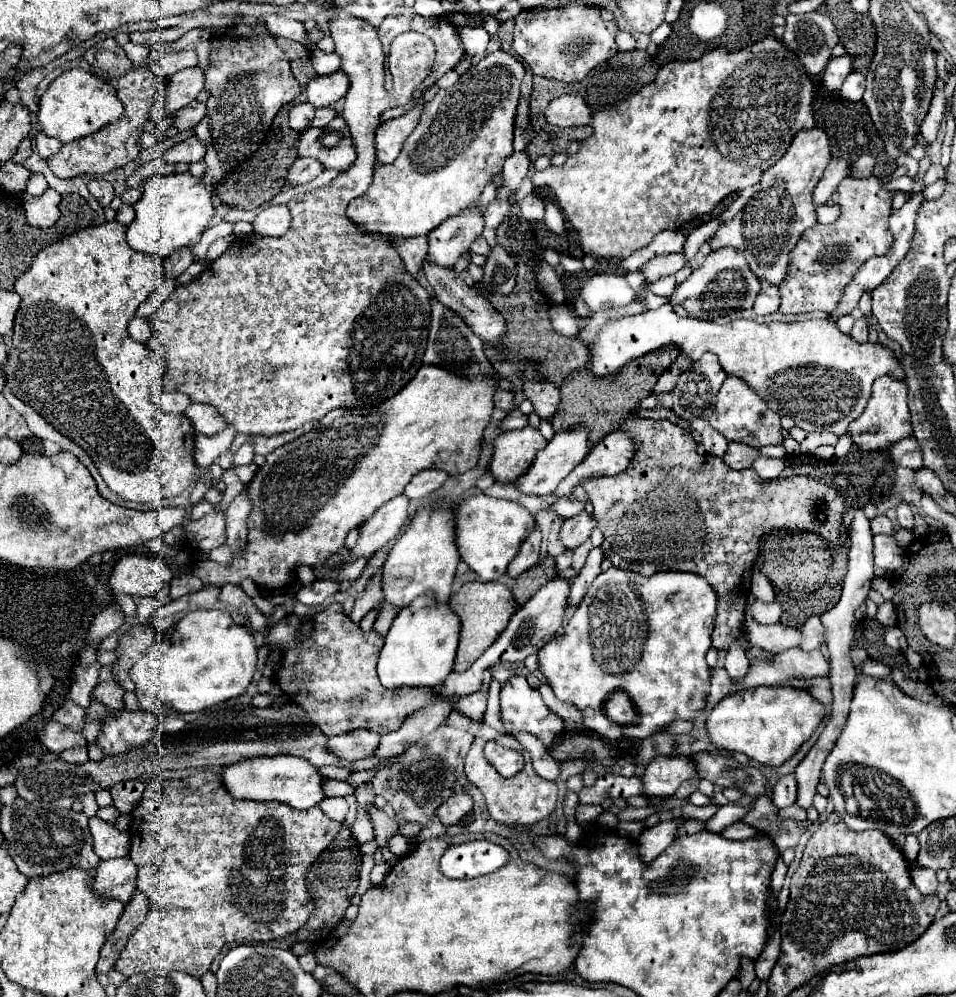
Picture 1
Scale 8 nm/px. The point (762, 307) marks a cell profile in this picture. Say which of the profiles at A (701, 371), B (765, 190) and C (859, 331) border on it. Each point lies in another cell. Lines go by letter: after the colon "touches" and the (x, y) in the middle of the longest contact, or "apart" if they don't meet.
A: apart
B: touches (768, 281)
C: apart

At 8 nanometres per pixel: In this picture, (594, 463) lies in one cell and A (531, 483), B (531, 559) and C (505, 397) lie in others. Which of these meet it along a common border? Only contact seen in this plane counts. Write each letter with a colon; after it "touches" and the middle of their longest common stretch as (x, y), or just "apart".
A: touches (572, 470)
B: apart
C: apart

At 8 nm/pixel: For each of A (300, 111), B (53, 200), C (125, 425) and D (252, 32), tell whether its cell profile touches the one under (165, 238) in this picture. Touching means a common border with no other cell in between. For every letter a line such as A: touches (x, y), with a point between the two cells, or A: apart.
A: apart
B: apart
C: touches (137, 250)
D: touches (206, 189)

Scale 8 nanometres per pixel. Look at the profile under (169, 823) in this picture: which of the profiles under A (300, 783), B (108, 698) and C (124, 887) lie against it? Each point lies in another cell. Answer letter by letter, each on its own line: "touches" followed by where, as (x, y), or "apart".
A: touches (263, 800)
B: apart
C: touches (135, 869)

